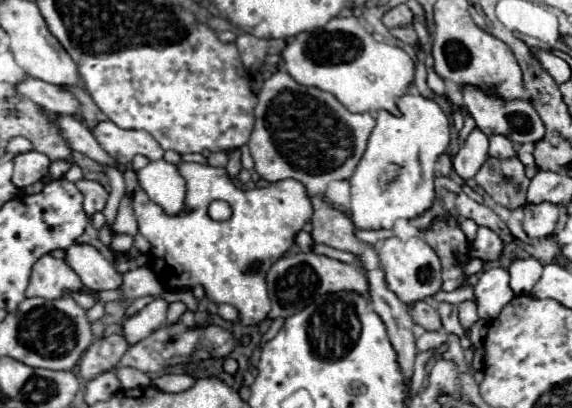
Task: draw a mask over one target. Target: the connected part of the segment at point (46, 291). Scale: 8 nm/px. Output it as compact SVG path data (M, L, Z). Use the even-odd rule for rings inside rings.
M43 255L31 271L31 281L27 287L27 297L45 297L45 299L59 299L67 291L73 293L97 293L87 289L79 275L63 261L51 255Z

